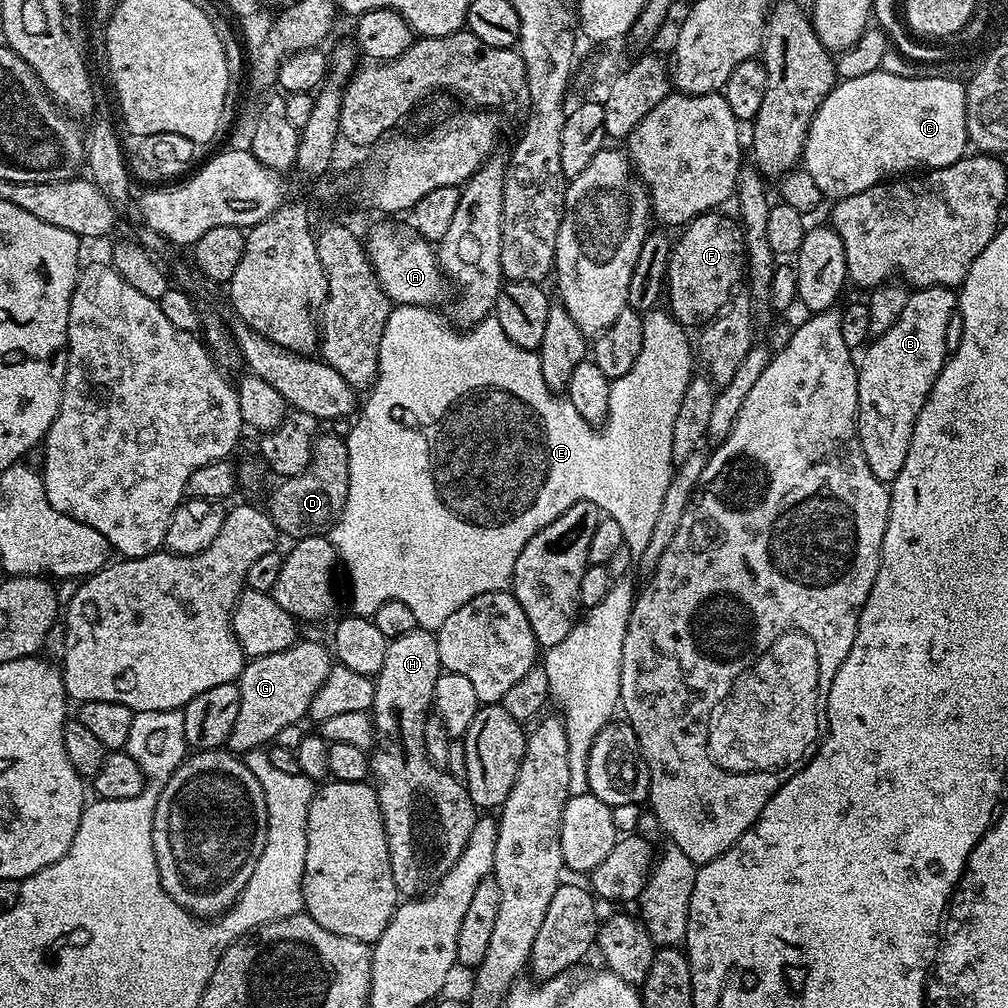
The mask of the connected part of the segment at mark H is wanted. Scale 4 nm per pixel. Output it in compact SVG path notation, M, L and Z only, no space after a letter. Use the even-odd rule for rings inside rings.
M418 626L410 630L410 634L388 641L386 662L382 662L382 670L374 678L376 689L370 715L376 726L376 743L370 756L370 776L388 835L396 891L404 898L415 898L430 891L445 876L450 866L458 862L462 850L466 850L470 830L474 830L478 819L478 809L472 803L467 787L447 770L430 762L426 754L424 727L433 707L432 695L441 671L436 632Z

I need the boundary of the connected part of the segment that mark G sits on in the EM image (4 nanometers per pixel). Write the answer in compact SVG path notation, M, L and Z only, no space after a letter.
M297 639L294 646L278 650L274 654L251 657L240 672L241 704L238 706L238 722L226 745L227 751L243 754L275 741L283 727L297 724L309 713L314 694L326 682L334 667L334 656L327 643Z

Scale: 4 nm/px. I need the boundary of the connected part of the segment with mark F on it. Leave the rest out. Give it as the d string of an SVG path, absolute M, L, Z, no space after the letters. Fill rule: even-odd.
M713 210L695 216L683 225L681 234L671 245L666 277L666 304L672 316L685 329L696 330L708 324L718 310L737 291L746 268L744 232L735 219ZM693 328L693 329L692 329Z

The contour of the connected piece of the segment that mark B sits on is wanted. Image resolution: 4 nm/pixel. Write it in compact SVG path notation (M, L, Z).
M942 286L917 288L909 291L906 307L898 322L886 330L886 334L875 337L863 349L864 361L858 364L858 406L856 407L856 433L862 446L862 454L866 454L866 462L874 478L883 484L891 485L894 478L902 471L906 463L906 450L910 450L910 438L914 434L914 422L918 422L918 414L922 414L922 406L928 400L930 390L944 369L944 362L950 355L948 344L948 327L954 324L958 312L958 296L953 289Z

